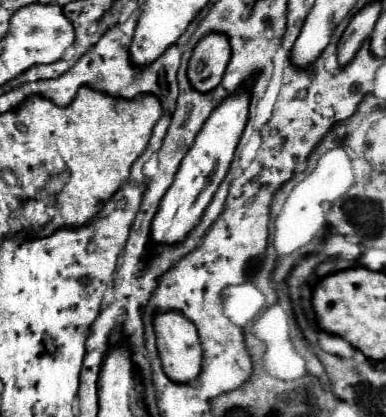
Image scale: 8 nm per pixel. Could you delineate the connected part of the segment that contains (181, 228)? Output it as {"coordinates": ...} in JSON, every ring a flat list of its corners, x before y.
{"coordinates":[[239,89,235,95,227,97,205,121,203,129,195,137,193,147,183,157,181,167,175,175,175,181,163,195,159,209,151,221,151,235,149,235,149,243,147,243,149,249,153,249,157,245,183,243,187,239,187,235,191,233,191,229,199,223,199,219,201,219,203,211,207,209,211,197,215,195,219,183,227,175,235,147,245,129,247,115,249,115,249,91]]}

